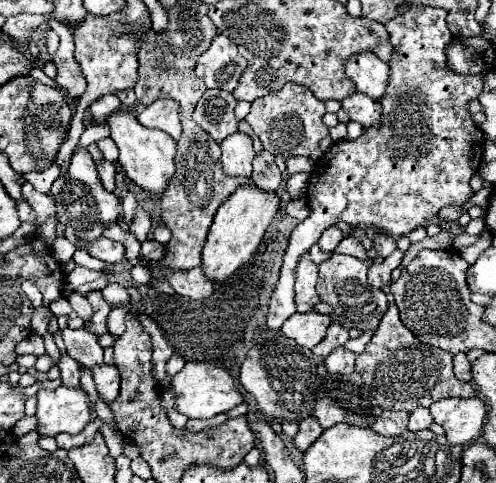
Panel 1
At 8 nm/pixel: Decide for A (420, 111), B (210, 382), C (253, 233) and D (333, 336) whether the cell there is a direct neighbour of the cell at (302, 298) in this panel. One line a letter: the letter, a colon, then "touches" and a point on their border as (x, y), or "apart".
A: touches (295, 280)
B: apart
C: apart
D: apart

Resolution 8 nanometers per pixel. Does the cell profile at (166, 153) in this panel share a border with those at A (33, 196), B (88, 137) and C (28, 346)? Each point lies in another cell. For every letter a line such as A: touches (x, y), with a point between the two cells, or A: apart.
A: apart
B: touches (109, 130)
C: apart

